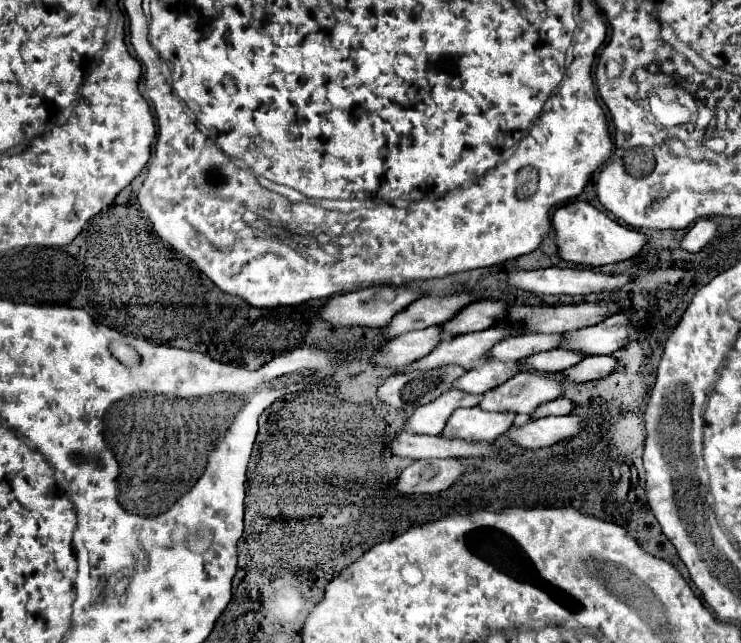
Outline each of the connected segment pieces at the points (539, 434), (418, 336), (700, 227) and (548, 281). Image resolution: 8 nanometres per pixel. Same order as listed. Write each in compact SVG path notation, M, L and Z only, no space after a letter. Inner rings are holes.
M568 414L560 418L548 416L548 418L528 420L528 424L522 428L512 426L508 430L508 436L522 448L548 448L562 440L578 436L578 432L580 432L578 416Z
M430 326L424 330L412 330L412 332L400 334L398 338L388 342L384 352L376 354L376 362L392 368L410 366L412 362L428 356L446 338L448 336L444 334L442 326Z
M700 218L690 230L688 230L688 234L684 236L684 240L682 240L682 248L684 250L688 250L688 252L698 252L698 250L702 250L714 236L716 236L716 232L718 232L718 224L712 220L712 218Z
M540 268L532 272L512 272L508 284L534 294L590 294L618 290L632 278L628 274L606 274L578 268Z

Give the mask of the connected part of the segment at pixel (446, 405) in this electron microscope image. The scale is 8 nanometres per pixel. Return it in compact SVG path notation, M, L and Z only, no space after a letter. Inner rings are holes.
M452 388L442 396L438 396L434 402L416 408L408 420L408 428L414 434L440 434L448 422L448 416L452 416L454 410L474 408L480 404L480 400L482 396Z

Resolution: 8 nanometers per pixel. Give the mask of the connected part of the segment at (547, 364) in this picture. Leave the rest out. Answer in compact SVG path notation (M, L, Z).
M556 348L556 350L548 350L548 352L538 352L538 354L534 354L534 356L530 356L530 358L526 358L526 362L528 362L528 366L530 368L534 368L534 370L540 370L540 372L562 372L562 370L566 370L566 368L572 368L572 366L576 366L580 360L584 360L586 356L590 356L590 354L586 354L586 352L578 352L578 350L566 350L566 348Z

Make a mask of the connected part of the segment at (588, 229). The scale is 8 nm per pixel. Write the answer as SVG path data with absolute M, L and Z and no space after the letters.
M580 200L560 206L552 216L552 226L556 232L556 244L560 256L574 264L604 266L604 264L622 262L636 256L648 240L642 232L618 224L616 220L608 218L606 212L600 212L588 202L580 202Z

